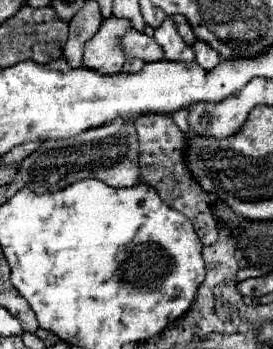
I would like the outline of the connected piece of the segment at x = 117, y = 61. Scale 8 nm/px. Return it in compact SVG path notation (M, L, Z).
M115 16L107 18L99 32L87 42L85 54L83 54L83 66L93 68L99 74L111 76L119 74L125 62L123 50L119 48L119 40L123 38L125 32L129 32L127 20L119 20Z

